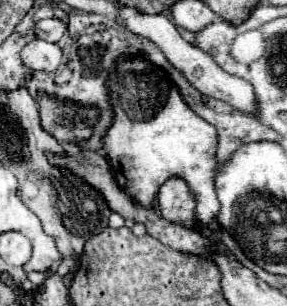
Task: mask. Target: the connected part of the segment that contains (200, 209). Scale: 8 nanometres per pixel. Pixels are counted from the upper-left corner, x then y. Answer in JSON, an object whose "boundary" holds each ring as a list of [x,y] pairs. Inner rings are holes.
{"boundary":[[[134,57],[118,63],[118,71],[110,75],[110,91],[112,91],[112,107],[116,111],[116,117],[112,121],[112,127],[108,129],[104,137],[104,151],[110,159],[110,169],[126,195],[136,199],[140,205],[150,207],[154,203],[154,195],[161,185],[171,177],[182,177],[188,181],[192,191],[196,193],[198,205],[196,205],[196,217],[200,219],[202,227],[198,231],[206,237],[210,237],[212,231],[218,229],[216,215],[220,211],[220,201],[216,197],[214,189],[214,175],[216,175],[216,131],[210,123],[206,123],[202,117],[198,117],[180,97],[176,85],[168,79],[166,71],[158,69],[144,57]]]}

